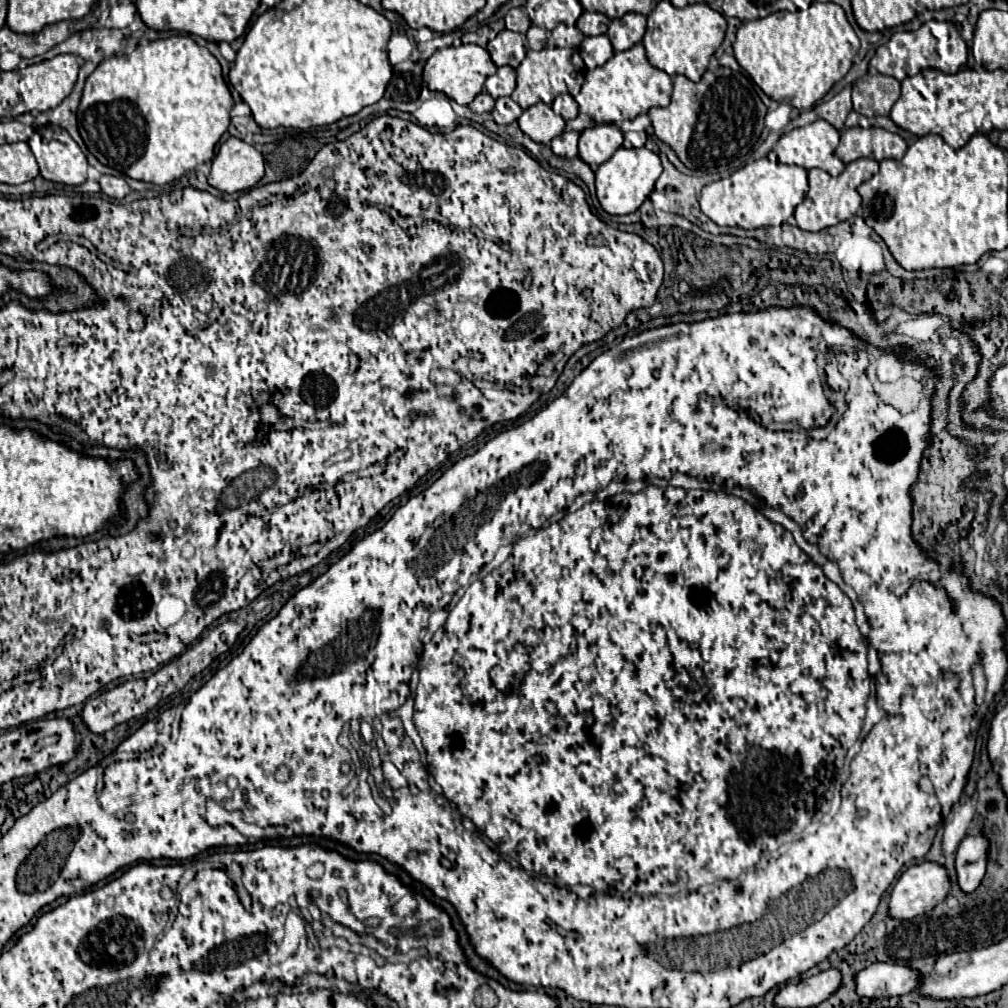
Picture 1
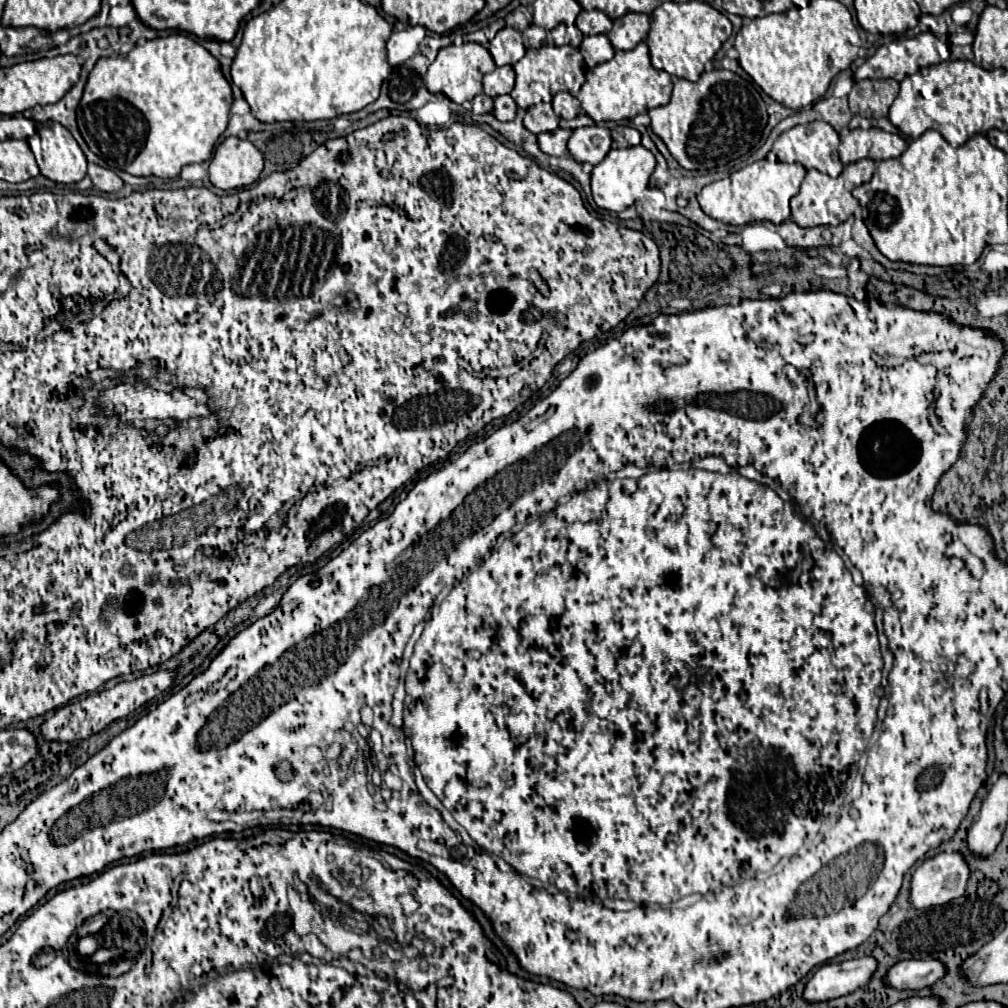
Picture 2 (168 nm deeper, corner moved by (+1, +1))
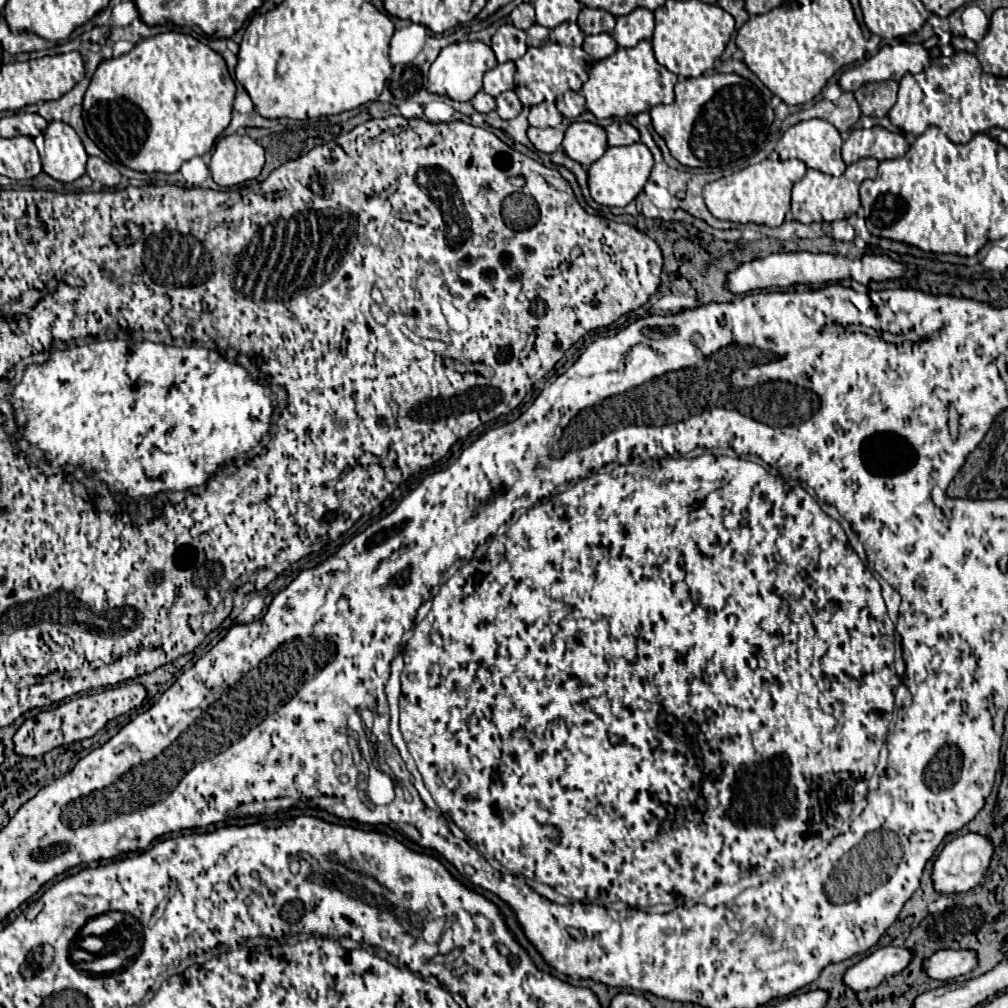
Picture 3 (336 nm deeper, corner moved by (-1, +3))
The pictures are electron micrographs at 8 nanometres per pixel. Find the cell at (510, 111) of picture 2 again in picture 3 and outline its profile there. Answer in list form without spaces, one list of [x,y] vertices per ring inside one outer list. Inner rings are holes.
[[[514,90],[502,92],[496,98],[496,112],[498,112],[500,118],[506,118],[506,120],[510,120],[510,118],[514,118],[514,116],[518,116],[522,112],[522,102],[516,96]]]

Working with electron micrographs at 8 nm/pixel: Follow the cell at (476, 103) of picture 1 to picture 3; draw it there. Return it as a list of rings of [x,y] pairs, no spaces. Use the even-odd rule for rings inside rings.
[[[478,92],[478,94],[470,100],[470,104],[476,108],[476,112],[482,112],[482,114],[486,114],[486,112],[490,112],[490,110],[496,108],[494,98],[492,98],[490,94],[486,94],[486,92]]]

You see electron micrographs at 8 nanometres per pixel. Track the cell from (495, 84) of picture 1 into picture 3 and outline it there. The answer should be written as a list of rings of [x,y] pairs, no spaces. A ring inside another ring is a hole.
[[[514,62],[498,64],[490,72],[486,72],[486,76],[484,76],[484,92],[496,98],[498,94],[502,94],[506,90],[514,90],[514,86],[516,86],[514,84],[514,72],[516,72]]]

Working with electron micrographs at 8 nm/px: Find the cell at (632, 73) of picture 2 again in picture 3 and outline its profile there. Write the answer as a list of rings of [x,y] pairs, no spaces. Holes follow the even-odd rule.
[[[642,40],[634,48],[618,48],[614,56],[596,62],[580,94],[586,98],[586,108],[596,118],[626,118],[650,110],[662,102],[672,104],[676,80],[676,74],[656,62],[652,44],[648,40]]]

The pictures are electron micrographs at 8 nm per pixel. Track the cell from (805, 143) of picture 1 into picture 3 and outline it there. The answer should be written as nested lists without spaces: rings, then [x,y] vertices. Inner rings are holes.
[[[806,120],[806,122],[798,122],[796,126],[788,128],[782,138],[776,144],[776,152],[782,160],[788,158],[798,158],[802,160],[808,168],[820,170],[824,174],[832,174],[832,176],[840,176],[846,170],[846,164],[841,156],[842,138],[840,132],[826,120]]]

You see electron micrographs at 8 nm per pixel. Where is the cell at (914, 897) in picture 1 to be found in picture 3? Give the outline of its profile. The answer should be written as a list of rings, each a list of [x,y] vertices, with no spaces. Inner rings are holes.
[[[966,834],[952,838],[940,852],[932,868],[932,886],[938,894],[960,894],[978,886],[986,874],[992,858],[992,844],[980,834]]]

